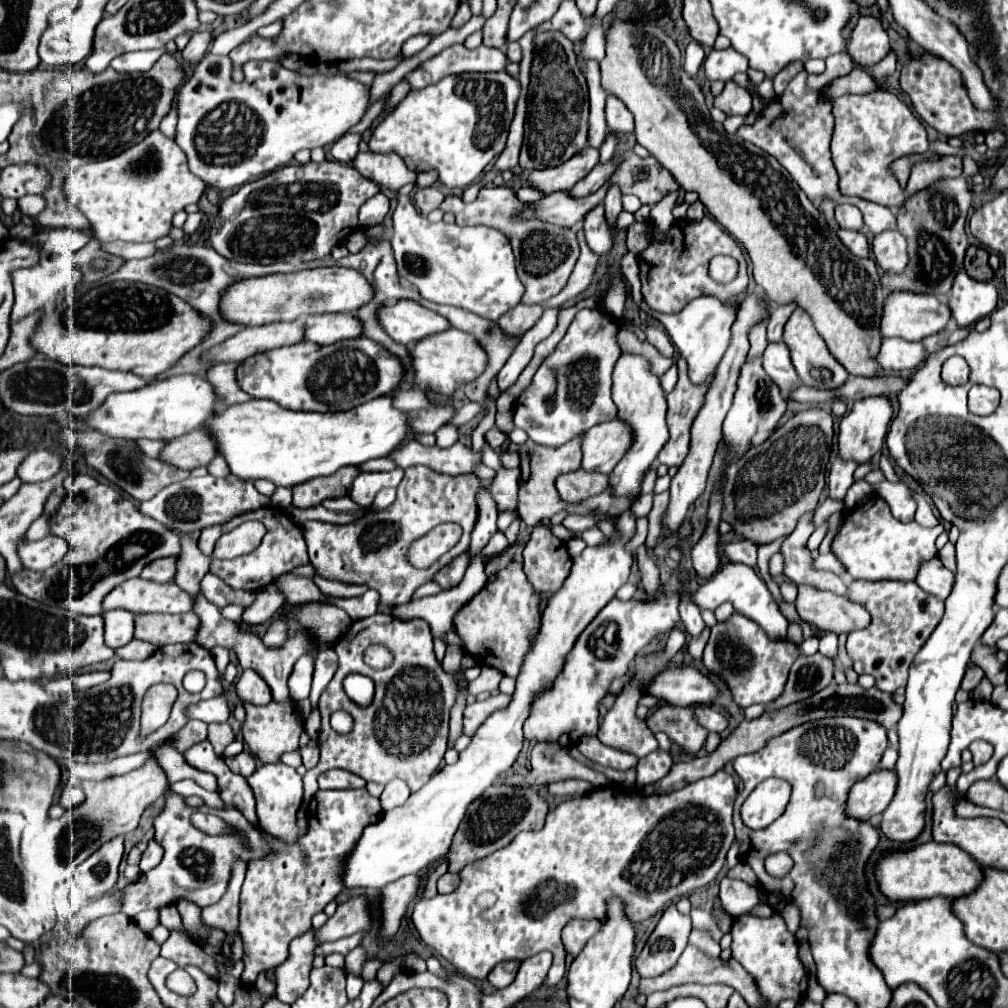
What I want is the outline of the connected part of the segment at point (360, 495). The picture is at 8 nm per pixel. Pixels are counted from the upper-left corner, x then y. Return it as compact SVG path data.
M391 470L391 472L361 472L359 478L355 478L355 486L351 490L351 500L355 500L361 506L371 506L373 498L383 488L397 488L403 480L405 470Z

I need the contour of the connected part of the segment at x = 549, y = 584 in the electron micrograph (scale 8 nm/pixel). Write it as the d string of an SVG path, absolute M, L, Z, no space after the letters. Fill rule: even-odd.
M537 526L531 540L523 548L523 568L539 594L553 594L559 590L571 570L571 556L565 542L555 538L547 526Z

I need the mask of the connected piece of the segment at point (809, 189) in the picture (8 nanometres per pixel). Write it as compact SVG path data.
M801 72L799 78L795 76L793 82L785 90L785 98L779 96L775 98L757 118L755 124L751 126L741 126L737 130L737 136L743 140L759 146L791 174L791 178L799 184L799 188L807 194L807 198L813 202L817 210L821 210L821 204L825 200L833 200L835 206L841 204L853 204L861 210L865 226L871 230L871 234L879 234L887 228L895 228L895 214L889 208L875 206L873 202L863 202L861 198L847 198L839 194L837 188L837 170L831 160L831 136L833 136L833 126L835 126L835 116L833 116L833 100L823 92L823 90L813 90L807 86L807 72Z

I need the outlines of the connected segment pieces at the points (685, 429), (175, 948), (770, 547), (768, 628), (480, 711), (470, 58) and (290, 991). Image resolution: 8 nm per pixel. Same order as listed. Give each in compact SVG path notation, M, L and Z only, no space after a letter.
M679 358L677 366L679 366L679 382L673 388L673 392L667 394L669 440L657 456L657 460L665 466L679 466L687 456L689 428L695 414L699 412L699 406L703 406L703 394L707 392L707 386L695 386L687 378L685 358Z
M171 930L171 936L161 946L161 956L179 962L179 966L195 964L195 966L199 966L199 968L203 968L215 976L219 972L217 960L213 956L209 956L201 946L197 946L189 936L185 936L179 930Z
M779 538L779 540L775 540L775 542L761 544L761 546L759 546L759 562L757 562L757 566L759 566L759 574L761 574L763 580L769 580L769 578L771 578L771 576L769 576L769 558L771 558L775 552L781 550L783 540L785 540L785 538Z
M733 562L721 566L721 570L713 578L709 578L705 584L701 584L699 590L691 592L691 600L695 604L699 604L701 608L709 608L709 610L715 610L719 604L723 604L723 602L729 600L735 606L737 612L743 612L743 616L753 618L759 626L763 626L763 630L771 638L779 640L779 638L787 636L787 624L789 624L787 618L781 614L779 606L773 602L767 586L765 586L765 582L749 566L733 564Z
M491 694L487 700L483 702L473 702L465 708L463 714L463 734L465 736L473 736L475 730L487 720L487 716L491 716L495 710L499 710L503 704L507 704L511 698L505 694Z
M455 44L445 48L441 54L423 62L417 70L413 70L407 80L413 90L425 88L429 84L439 82L449 74L463 72L501 72L507 68L507 54L499 48L475 48L467 50L463 44Z
M315 930L305 932L303 936L291 942L291 956L279 968L275 968L275 998L293 1004L309 986L309 972L313 968L315 948L321 942L315 936Z

